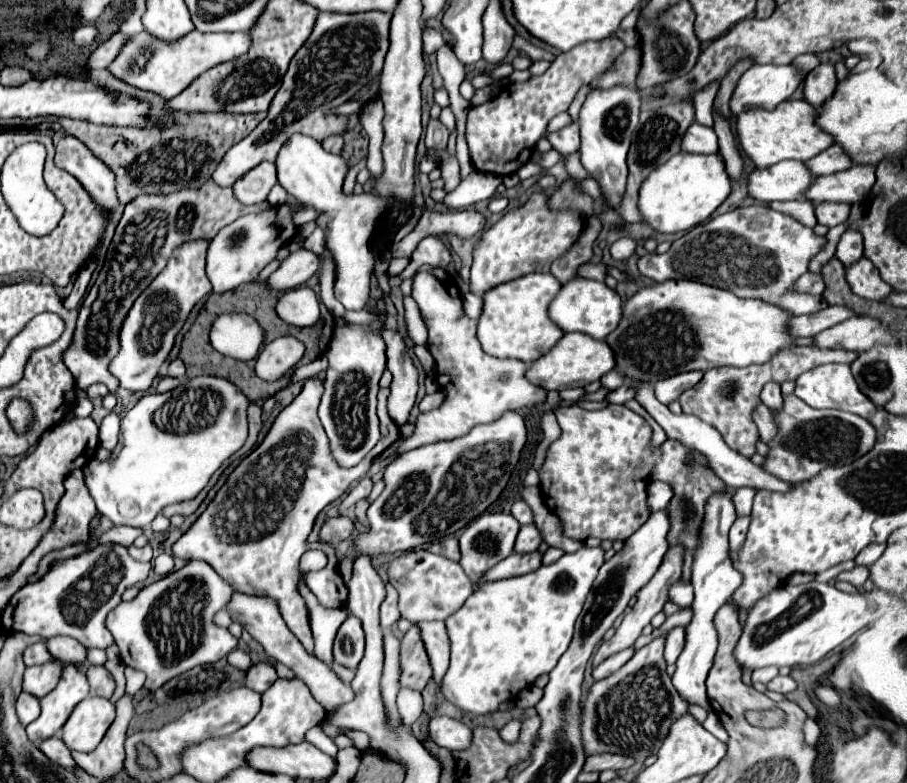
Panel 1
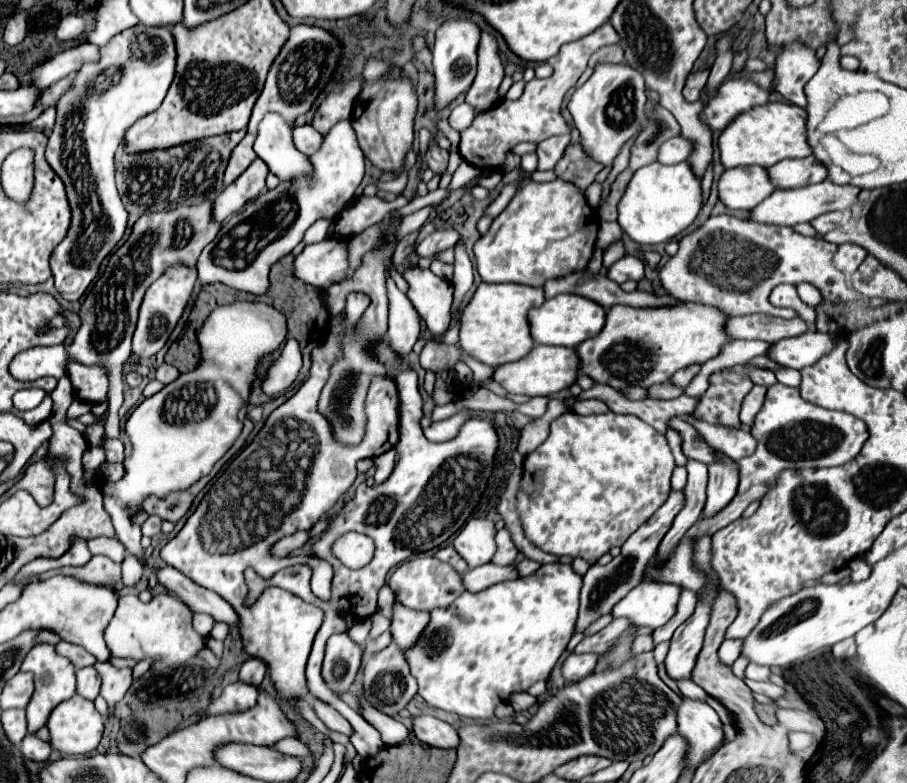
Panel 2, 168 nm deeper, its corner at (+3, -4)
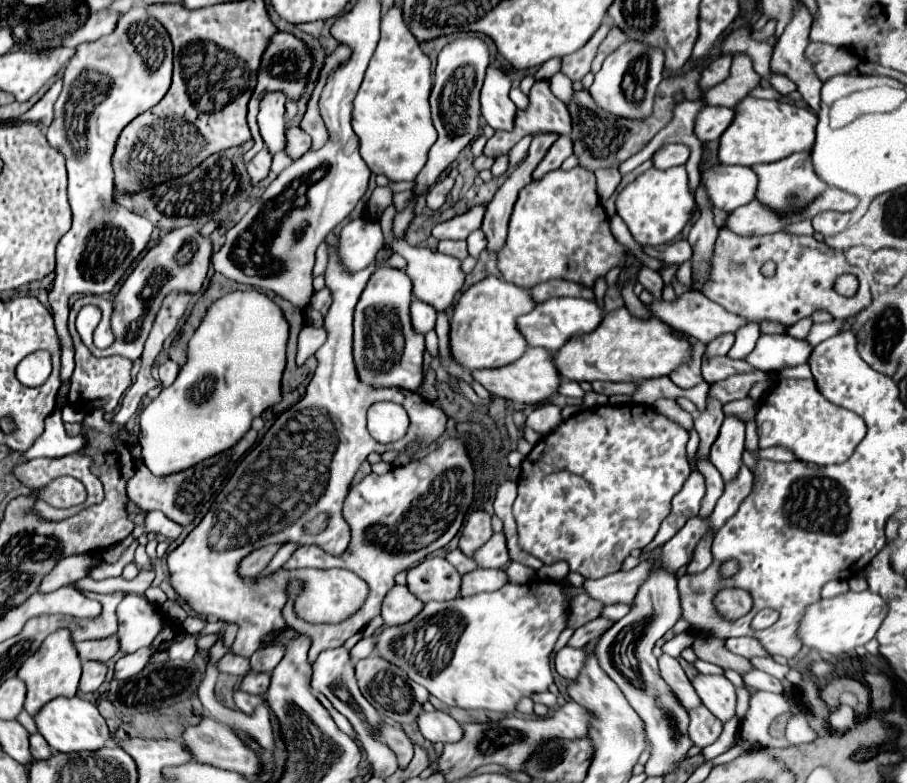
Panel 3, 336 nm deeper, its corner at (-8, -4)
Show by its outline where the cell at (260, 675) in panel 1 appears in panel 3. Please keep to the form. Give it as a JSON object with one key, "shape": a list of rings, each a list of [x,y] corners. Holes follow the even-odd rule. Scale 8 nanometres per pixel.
{"shape":[[[285,645],[263,647],[251,655],[251,669],[271,673],[277,667],[277,663],[283,659],[283,655],[285,655]]]}

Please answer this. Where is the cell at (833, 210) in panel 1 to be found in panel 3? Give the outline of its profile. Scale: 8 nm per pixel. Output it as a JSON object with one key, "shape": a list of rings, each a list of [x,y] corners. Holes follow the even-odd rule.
{"shape":[[[835,211],[819,213],[819,217],[813,217],[813,229],[823,237],[837,235],[847,227],[849,219],[851,219],[851,213],[835,213]]]}

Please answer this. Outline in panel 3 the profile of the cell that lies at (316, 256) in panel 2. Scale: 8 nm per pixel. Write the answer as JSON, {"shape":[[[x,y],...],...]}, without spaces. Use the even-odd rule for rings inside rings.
{"shape":[[[357,217],[343,227],[341,239],[337,243],[339,257],[343,265],[355,273],[357,269],[365,269],[375,261],[379,249],[383,249],[383,233],[379,221],[373,217]]]}

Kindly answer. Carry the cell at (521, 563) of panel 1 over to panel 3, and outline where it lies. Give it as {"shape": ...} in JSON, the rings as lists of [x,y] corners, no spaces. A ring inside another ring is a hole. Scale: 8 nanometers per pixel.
{"shape":[[[475,569],[461,577],[461,597],[471,597],[483,591],[497,591],[507,583],[507,573],[503,569]]]}

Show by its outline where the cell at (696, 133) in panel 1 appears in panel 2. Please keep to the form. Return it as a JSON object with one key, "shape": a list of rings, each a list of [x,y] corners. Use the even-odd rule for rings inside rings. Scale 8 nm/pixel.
{"shape":[[[682,135],[668,139],[664,145],[660,145],[658,161],[664,165],[676,165],[682,161],[688,161],[692,155],[692,141],[684,141]]]}

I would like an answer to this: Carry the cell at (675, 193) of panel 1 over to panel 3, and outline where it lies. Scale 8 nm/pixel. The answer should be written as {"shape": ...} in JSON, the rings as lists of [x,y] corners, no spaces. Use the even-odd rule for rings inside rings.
{"shape":[[[683,165],[671,167],[665,171],[653,167],[647,169],[635,181],[631,181],[623,191],[619,191],[615,207],[617,207],[617,215],[625,221],[633,239],[641,247],[647,245],[657,247],[673,241],[691,219],[691,209],[693,209],[693,195],[687,185],[685,167]]]}

